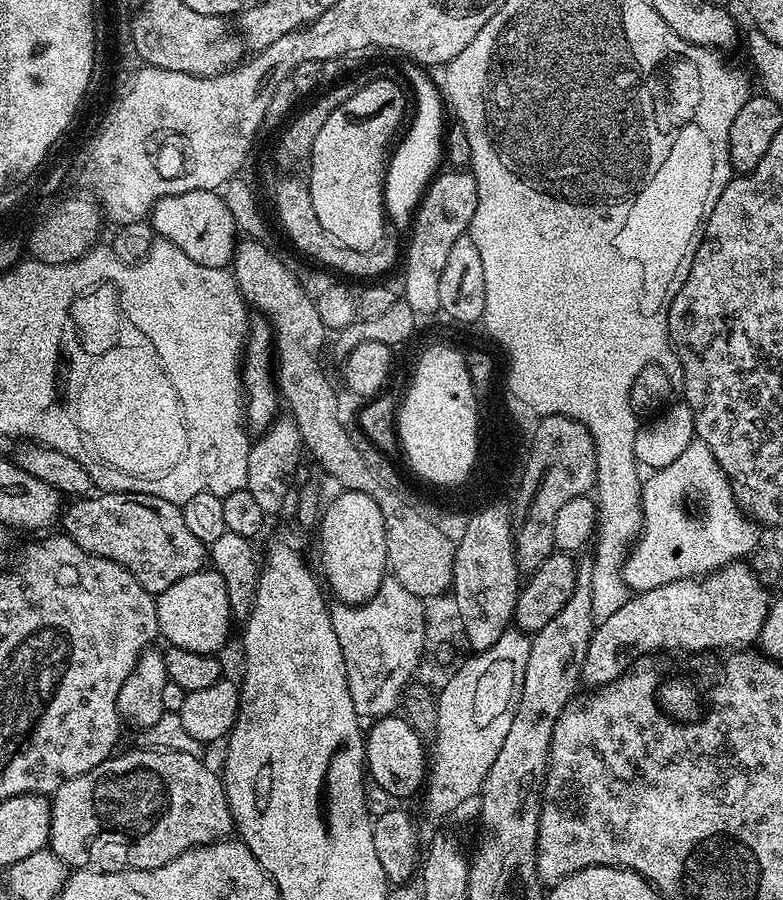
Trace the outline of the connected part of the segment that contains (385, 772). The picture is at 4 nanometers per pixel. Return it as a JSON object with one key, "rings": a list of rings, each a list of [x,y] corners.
{"rings":[[[400,714],[385,715],[371,721],[364,741],[364,762],[367,775],[388,796],[412,796],[426,784],[426,754],[421,733],[415,732]]]}

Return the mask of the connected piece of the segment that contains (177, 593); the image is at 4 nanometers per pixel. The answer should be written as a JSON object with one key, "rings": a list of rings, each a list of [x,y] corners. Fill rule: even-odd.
{"rings":[[[201,570],[194,574],[186,574],[182,582],[174,582],[174,586],[170,586],[165,592],[156,596],[156,613],[160,636],[168,639],[167,643],[171,647],[194,650],[198,654],[207,656],[219,653],[219,648],[228,640],[228,631],[234,627],[230,598],[226,598],[226,582],[222,582],[222,578],[215,570]]]}

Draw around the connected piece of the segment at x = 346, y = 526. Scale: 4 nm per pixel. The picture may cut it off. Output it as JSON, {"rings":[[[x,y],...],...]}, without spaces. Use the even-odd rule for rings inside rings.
{"rings":[[[340,490],[337,491],[337,493],[338,493],[337,496],[334,497],[333,500],[329,502],[329,504],[327,501],[326,507],[323,509],[322,515],[318,521],[318,529],[320,528],[320,564],[322,567],[324,567],[324,576],[325,576],[325,577],[323,576],[323,579],[326,581],[326,584],[327,584],[326,579],[328,579],[329,585],[327,584],[327,587],[330,589],[330,592],[331,592],[330,587],[332,587],[332,592],[334,595],[336,595],[335,599],[339,601],[339,603],[348,604],[348,605],[360,605],[374,598],[375,594],[378,593],[380,584],[383,583],[386,577],[386,573],[388,572],[388,555],[386,554],[386,526],[382,522],[382,510],[378,510],[378,502],[374,502],[374,498],[370,498],[370,494],[362,494],[361,492],[350,492],[347,490]]]}

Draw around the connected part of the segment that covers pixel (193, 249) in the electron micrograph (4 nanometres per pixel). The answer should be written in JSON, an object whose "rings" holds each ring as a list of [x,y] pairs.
{"rings":[[[194,190],[162,198],[151,210],[150,221],[155,235],[174,242],[182,254],[194,258],[202,266],[228,268],[233,263],[238,243],[235,220],[219,191]]]}

